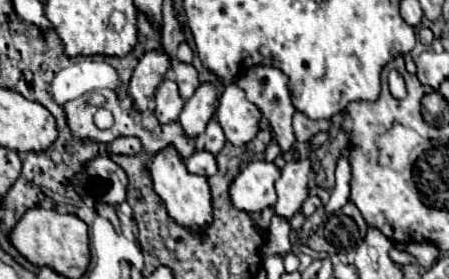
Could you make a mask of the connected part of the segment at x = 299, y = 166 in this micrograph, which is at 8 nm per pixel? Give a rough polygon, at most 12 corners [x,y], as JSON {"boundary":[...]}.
{"boundary":[[309,160],[287,162],[271,210],[291,220],[307,194]]}

